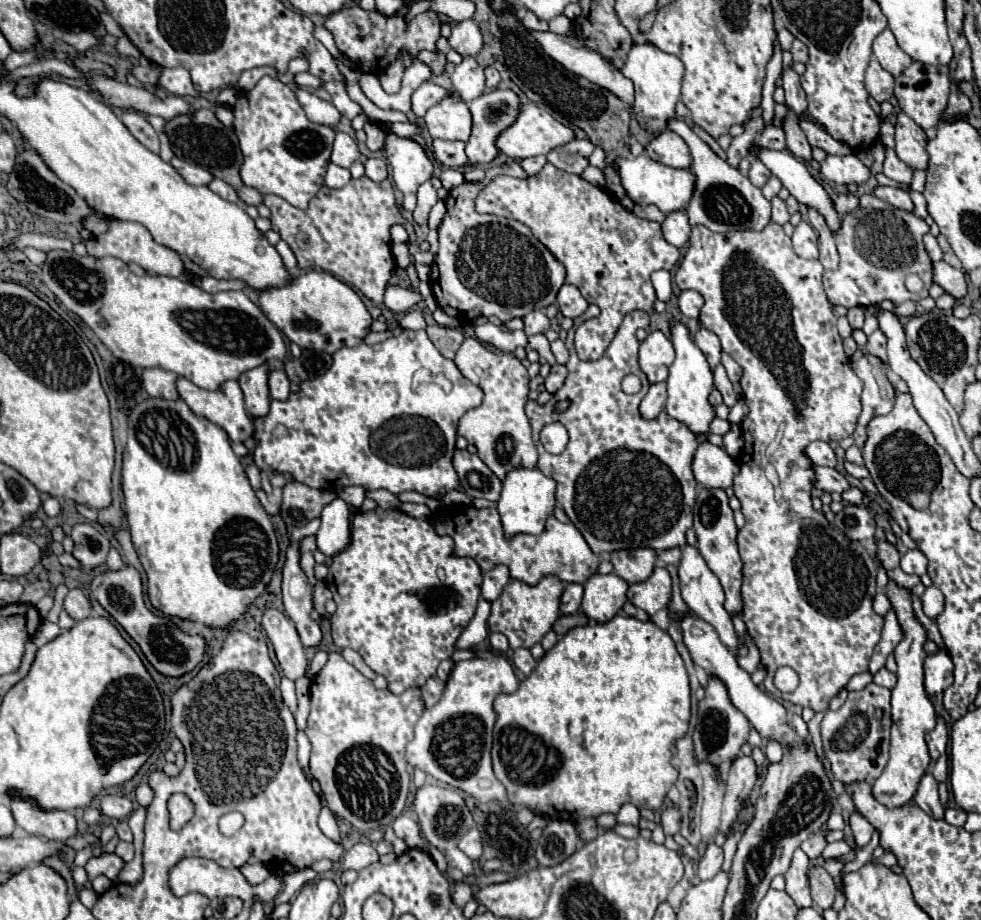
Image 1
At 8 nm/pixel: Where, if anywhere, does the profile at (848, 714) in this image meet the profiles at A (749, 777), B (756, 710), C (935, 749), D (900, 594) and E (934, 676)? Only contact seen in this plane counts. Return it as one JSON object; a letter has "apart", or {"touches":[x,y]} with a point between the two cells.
{"A":"apart","B":"apart","C":"apart","D":{"touches":[889,738]},"E":"apart"}

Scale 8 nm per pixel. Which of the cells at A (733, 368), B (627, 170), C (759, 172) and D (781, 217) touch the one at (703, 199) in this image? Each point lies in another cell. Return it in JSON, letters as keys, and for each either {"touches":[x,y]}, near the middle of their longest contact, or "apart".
{"A":"apart","B":{"touches":[694,187]},"C":{"touches":[753,183]},"D":{"touches":[771,210]}}

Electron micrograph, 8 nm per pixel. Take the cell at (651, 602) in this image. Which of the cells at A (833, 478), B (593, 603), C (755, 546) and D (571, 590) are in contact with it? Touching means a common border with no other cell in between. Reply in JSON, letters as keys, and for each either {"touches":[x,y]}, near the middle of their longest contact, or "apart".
{"A":"apart","B":{"touches":[626,592]},"C":"apart","D":"apart"}

